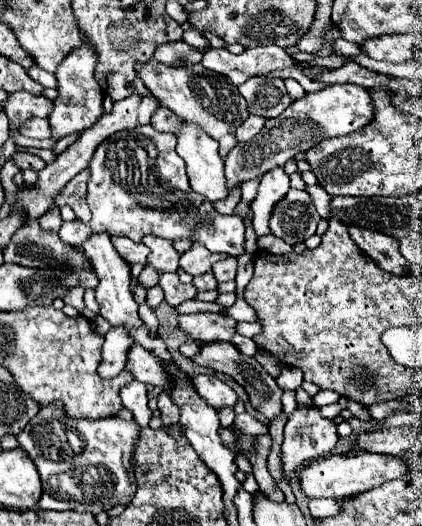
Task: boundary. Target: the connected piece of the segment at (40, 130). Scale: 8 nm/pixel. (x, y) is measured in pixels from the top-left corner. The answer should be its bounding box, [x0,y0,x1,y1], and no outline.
[20,118,50,140]

